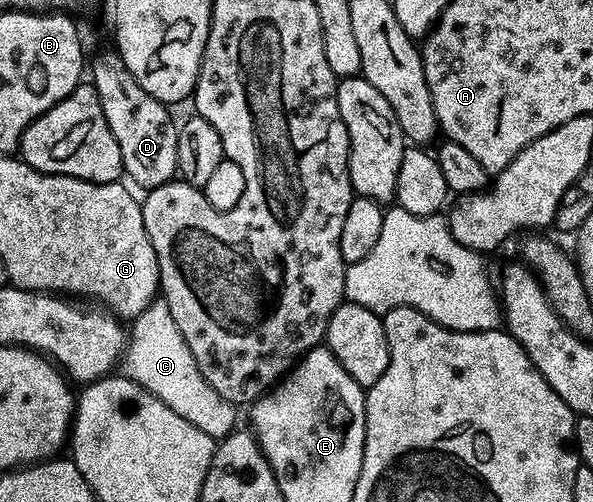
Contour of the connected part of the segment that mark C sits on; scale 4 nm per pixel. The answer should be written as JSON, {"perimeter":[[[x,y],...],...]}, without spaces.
{"perimeter":[[[164,299],[153,300],[152,305],[134,317],[131,324],[130,339],[122,357],[123,375],[166,402],[174,414],[182,414],[182,418],[186,418],[190,426],[198,426],[202,434],[210,434],[217,442],[229,436],[237,427],[237,405],[226,402],[226,398],[202,378],[202,370],[198,370],[198,362],[194,362],[194,354],[190,354],[190,346],[186,346],[186,338],[182,338]]]}

